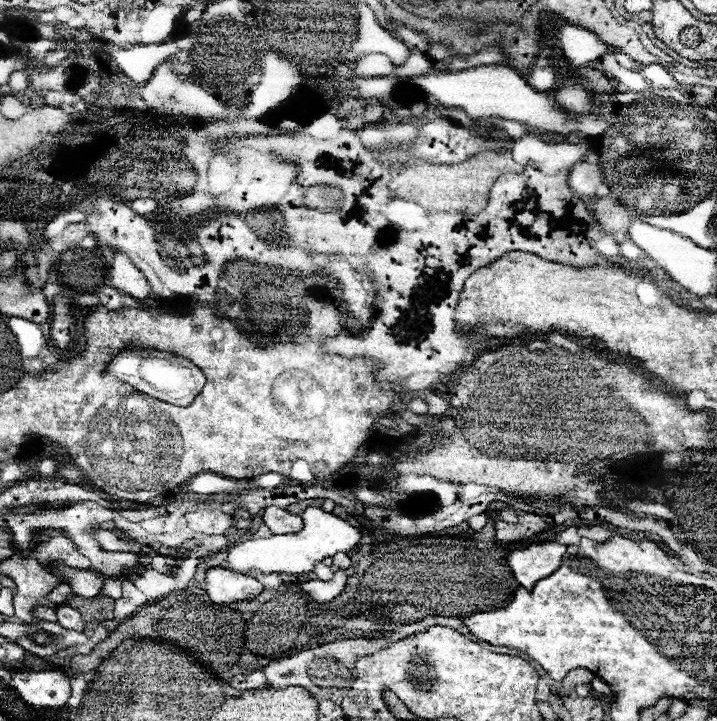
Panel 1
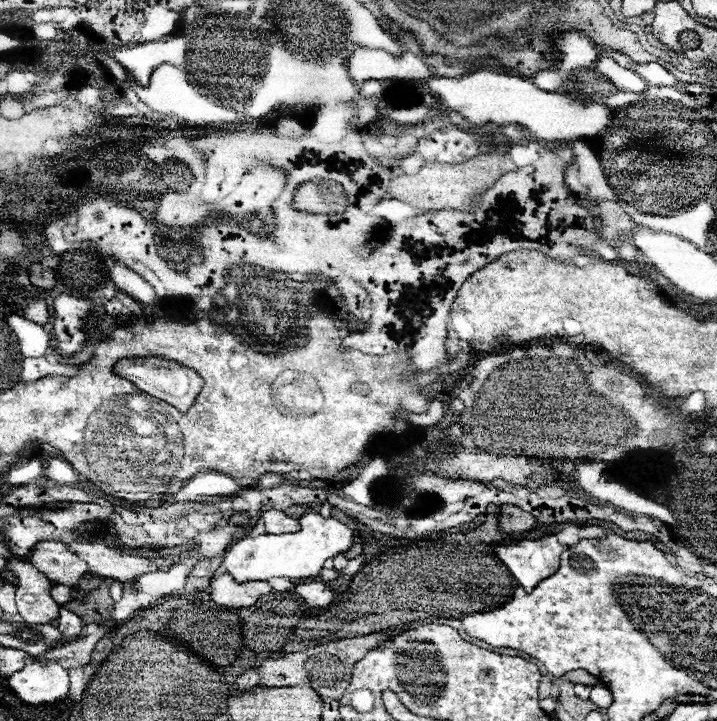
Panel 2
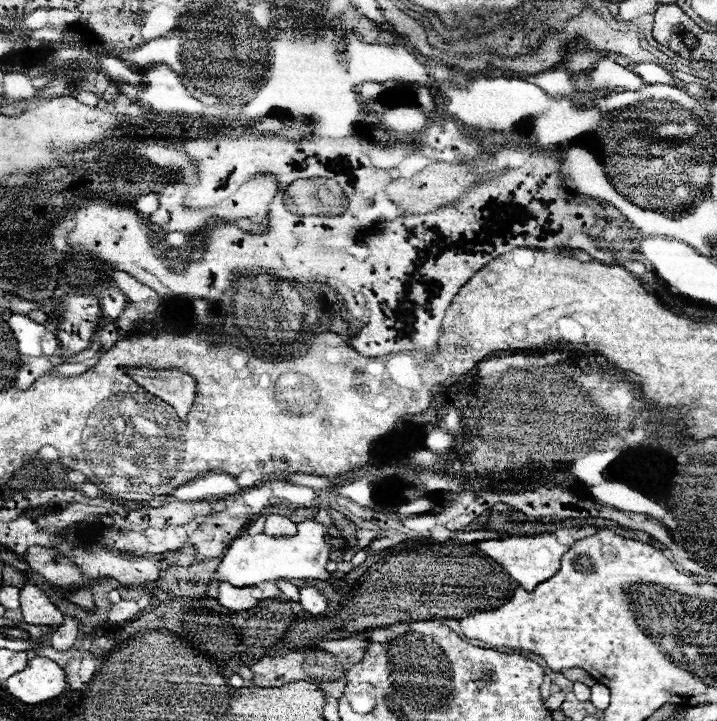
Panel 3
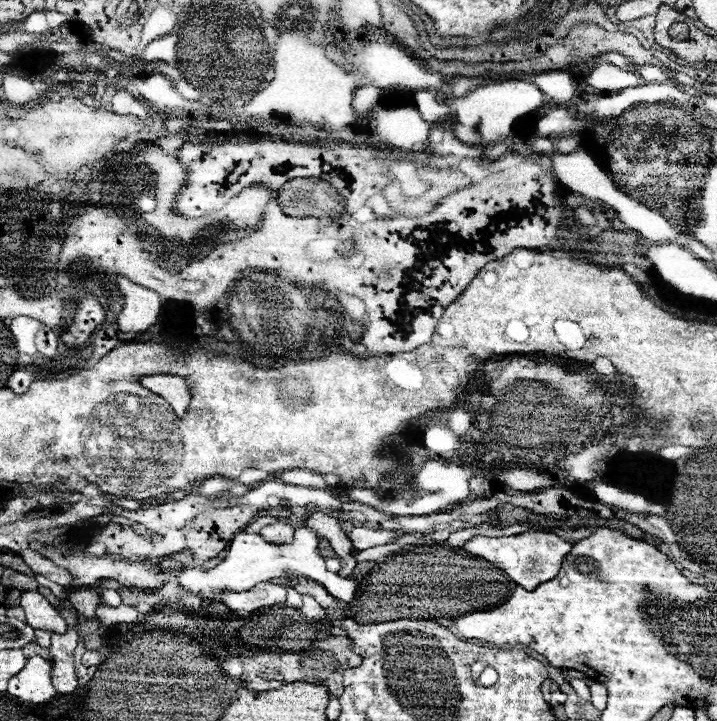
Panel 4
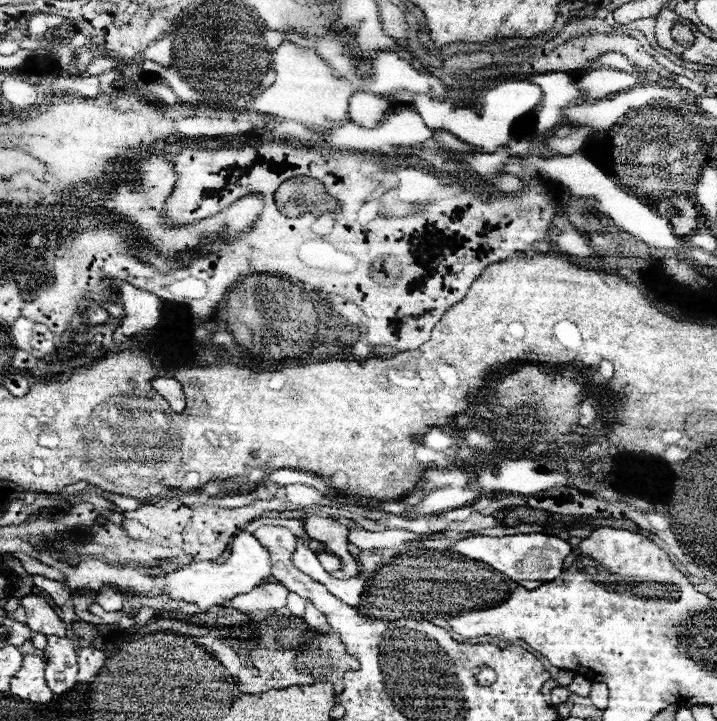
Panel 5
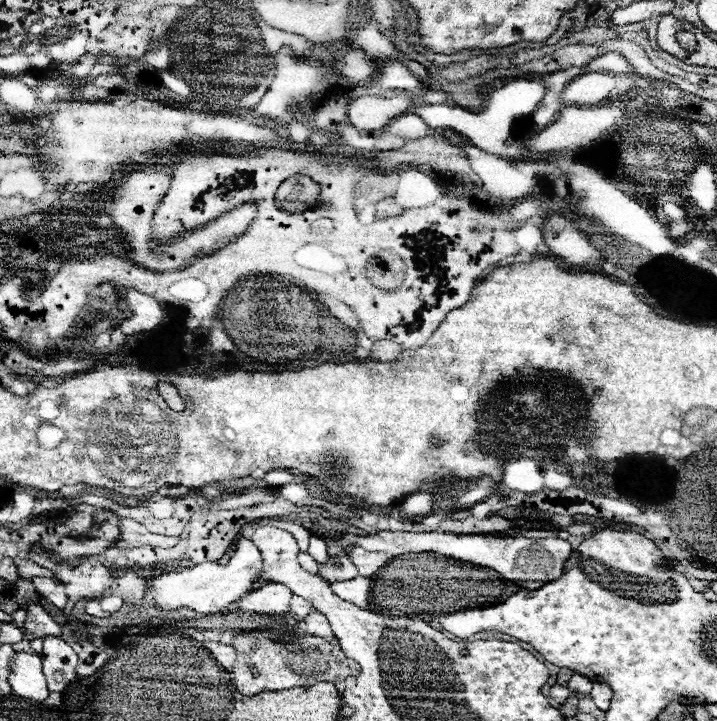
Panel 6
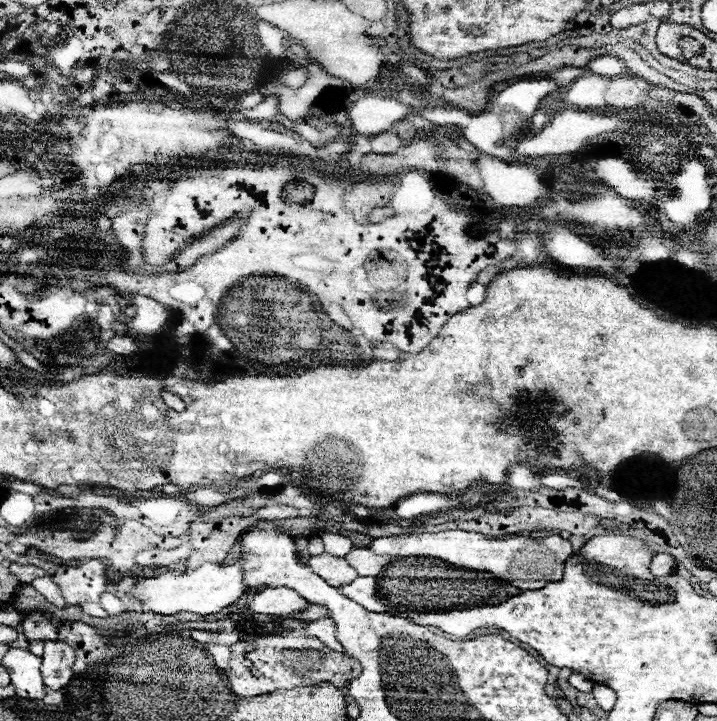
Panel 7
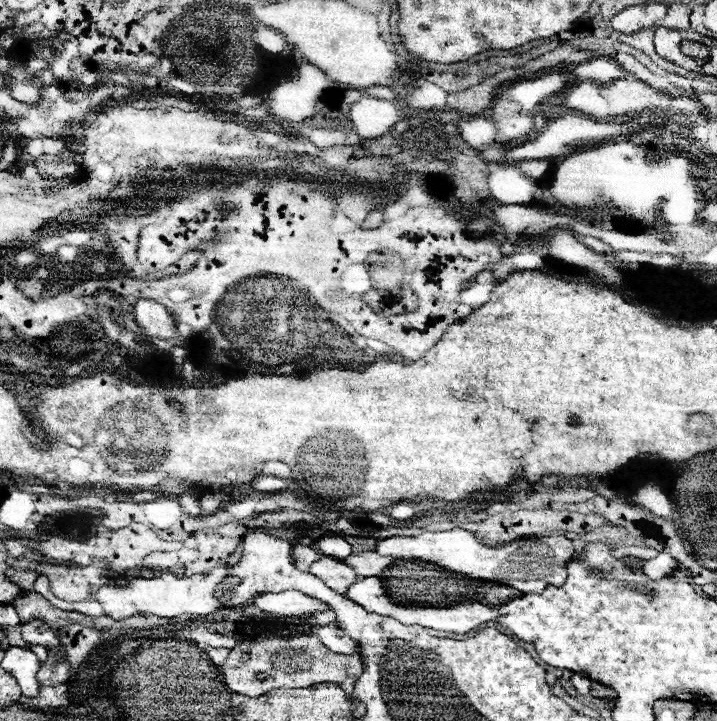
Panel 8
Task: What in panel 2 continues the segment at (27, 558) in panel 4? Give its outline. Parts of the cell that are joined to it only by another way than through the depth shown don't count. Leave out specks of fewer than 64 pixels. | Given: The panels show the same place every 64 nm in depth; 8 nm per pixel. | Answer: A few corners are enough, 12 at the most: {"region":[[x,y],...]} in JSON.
{"region":[[38,542],[30,560],[56,584],[74,586],[88,564],[64,542]]}

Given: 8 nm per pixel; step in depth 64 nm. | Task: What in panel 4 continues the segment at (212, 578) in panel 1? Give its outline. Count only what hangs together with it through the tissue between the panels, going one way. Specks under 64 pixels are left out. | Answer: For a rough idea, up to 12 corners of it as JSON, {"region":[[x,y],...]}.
{"region":[[264,582],[246,592],[226,590],[220,602],[232,612],[284,604],[286,588]]}

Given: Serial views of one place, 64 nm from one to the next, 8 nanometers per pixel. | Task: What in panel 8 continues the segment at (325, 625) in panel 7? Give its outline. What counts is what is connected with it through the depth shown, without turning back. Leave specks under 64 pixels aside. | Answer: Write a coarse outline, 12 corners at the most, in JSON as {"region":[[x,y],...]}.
{"region":[[334,624],[314,626],[332,652],[354,654],[356,644]]}

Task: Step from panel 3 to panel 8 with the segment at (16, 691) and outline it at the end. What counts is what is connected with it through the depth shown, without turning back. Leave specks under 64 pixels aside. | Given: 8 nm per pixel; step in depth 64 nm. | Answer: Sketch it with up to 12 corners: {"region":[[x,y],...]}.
{"region":[[10,646],[2,668],[16,678],[22,696],[38,696],[36,654]]}

